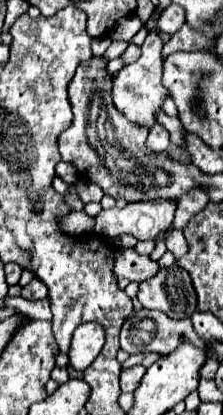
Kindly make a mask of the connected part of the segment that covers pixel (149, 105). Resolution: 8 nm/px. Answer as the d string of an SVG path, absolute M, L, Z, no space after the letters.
M157 29L147 35L147 39L141 45L141 49L143 49L141 57L135 63L125 65L113 77L113 91L111 91L111 95L113 95L113 103L115 103L115 107L117 107L119 113L123 113L135 125L151 129L157 123L157 113L161 113L163 101L169 97L169 91L161 83L161 77L163 77L163 73L161 73L161 65L163 65L163 59L161 59L163 41L159 39Z

